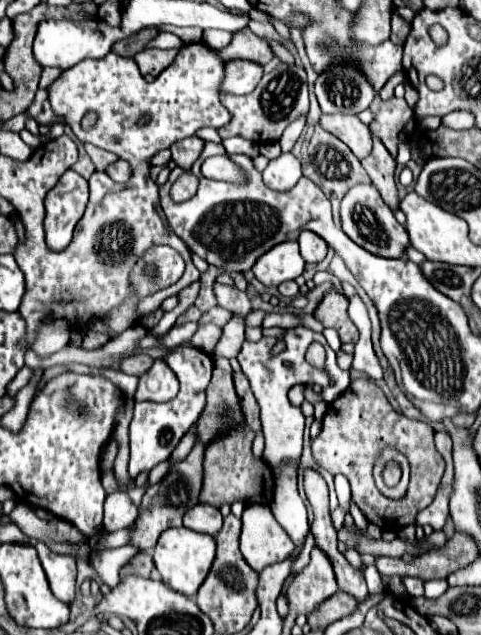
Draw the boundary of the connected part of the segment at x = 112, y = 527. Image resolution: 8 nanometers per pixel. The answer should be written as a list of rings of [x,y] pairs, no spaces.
[[[125,491],[107,495],[105,499],[105,517],[103,517],[103,531],[113,533],[117,529],[129,527],[137,519],[137,507],[129,499]]]

